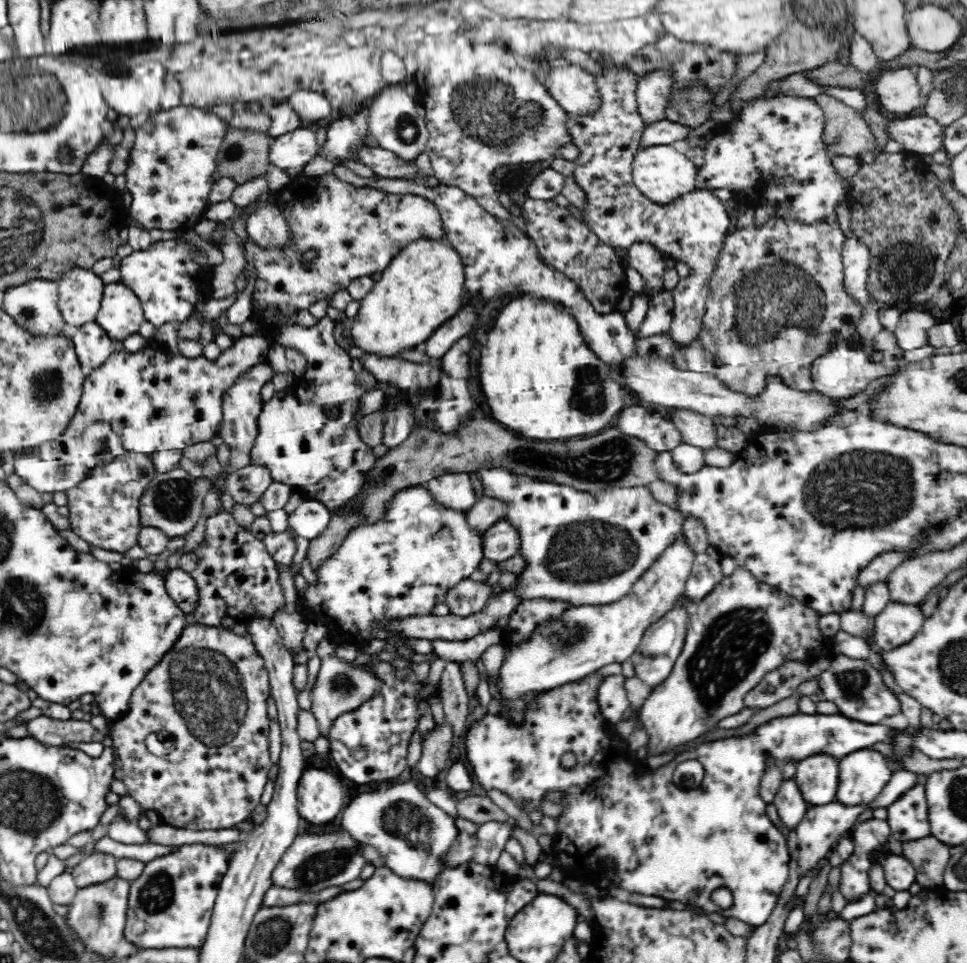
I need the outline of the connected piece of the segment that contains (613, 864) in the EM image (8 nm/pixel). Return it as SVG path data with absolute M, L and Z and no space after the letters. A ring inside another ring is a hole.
M596 671L583 676L580 680L567 682L560 686L555 686L550 690L541 691L534 700L528 701L528 703L525 704L523 710L524 720L522 720L520 724L509 720L509 718L505 718L500 712L497 714L486 713L482 718L477 720L470 719L468 730L466 730L466 734L462 739L464 739L464 748L466 749L466 756L468 762L470 762L470 767L472 767L471 772L473 777L476 778L482 789L487 792L493 789L502 792L502 794L506 794L506 796L514 802L516 808L519 808L528 815L532 814L534 810L541 810L540 806L542 806L542 802L546 802L548 794L552 794L552 792L559 792L561 794L561 799L558 804L562 806L562 811L555 817L556 831L553 834L554 844L552 844L550 854L557 860L557 866L564 871L565 877L580 882L589 881L595 883L601 878L601 880L607 880L614 888L625 890L626 892L630 892L630 894L664 897L667 901L676 900L678 902L685 902L701 907L710 913L716 912L716 914L724 915L727 918L738 918L756 927L764 924L768 920L773 908L777 905L778 895L782 887L786 884L790 872L791 857L787 851L786 839L768 820L765 814L767 804L759 795L763 775L766 775L766 772L771 768L771 766L769 766L770 762L776 764L776 767L782 768L786 767L788 762L796 762L797 764L800 760L804 760L804 758L808 758L808 756L814 756L814 754L827 754L832 758L841 759L843 756L852 752L861 749L870 749L876 742L889 742L890 738L892 738L892 734L894 734L894 728L890 726L865 724L864 722L851 720L850 718L846 719L839 714L825 716L824 714L815 713L810 716L810 714L802 714L799 712L792 714L792 716L774 718L756 727L750 734L730 736L730 738L720 738L712 742L699 744L693 749L676 755L672 760L662 764L662 766L658 766L658 768L650 768L645 767L636 756L634 757L634 755L631 754L632 750L629 748L629 744L626 740L618 738L615 731L610 730L613 724L604 721L597 699L598 688L600 688L602 682L604 682L604 677ZM565 754L573 754L576 757L576 764L574 764L572 768L564 768L564 766L561 765L560 759ZM685 760L698 760L704 767L704 779L697 789L679 789L673 784L673 773L680 762L684 762ZM719 886L725 886L732 890L734 902L731 907L727 909L718 907L718 905L712 901L712 892Z

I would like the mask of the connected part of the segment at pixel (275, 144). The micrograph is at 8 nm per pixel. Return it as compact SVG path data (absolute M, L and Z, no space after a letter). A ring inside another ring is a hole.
M303 127L273 137L269 146L269 162L282 167L294 178L304 166L319 154L322 133Z

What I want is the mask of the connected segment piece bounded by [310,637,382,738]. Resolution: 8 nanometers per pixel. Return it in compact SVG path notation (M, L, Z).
M326 637L318 645L317 656L320 658L320 668L311 689L310 711L317 719L319 732L329 738L330 728L340 716L356 711L366 704L366 700L378 696L378 692L382 690L382 677L368 663L356 664L356 659L348 661L340 658L336 653L335 645Z

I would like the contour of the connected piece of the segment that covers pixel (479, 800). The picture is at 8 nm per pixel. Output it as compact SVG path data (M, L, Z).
M466 796L455 798L456 816L459 820L484 824L489 821L508 822L509 816L489 796Z

